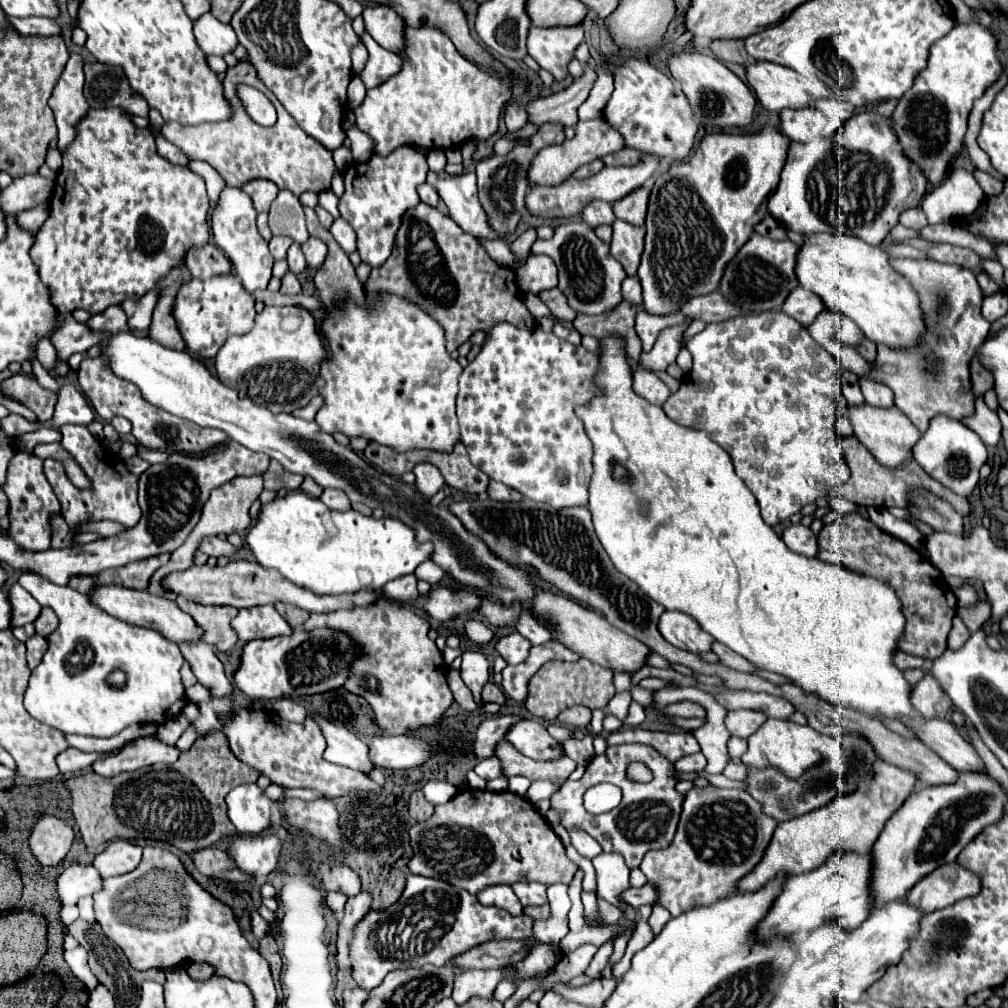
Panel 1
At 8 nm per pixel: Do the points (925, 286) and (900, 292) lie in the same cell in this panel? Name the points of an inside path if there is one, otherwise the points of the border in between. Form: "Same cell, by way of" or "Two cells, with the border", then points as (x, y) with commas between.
Two cells, with the border (925, 327), (918, 293), (911, 287), (910, 281), (901, 272), (892, 268), (890, 258)

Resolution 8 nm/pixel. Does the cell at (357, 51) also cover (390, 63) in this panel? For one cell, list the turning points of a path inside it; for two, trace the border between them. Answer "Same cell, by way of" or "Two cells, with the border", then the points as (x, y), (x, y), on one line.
Two cells, with the border (358, 75), (362, 68), (364, 68), (364, 64), (368, 61), (369, 56), (368, 49), (361, 38)

